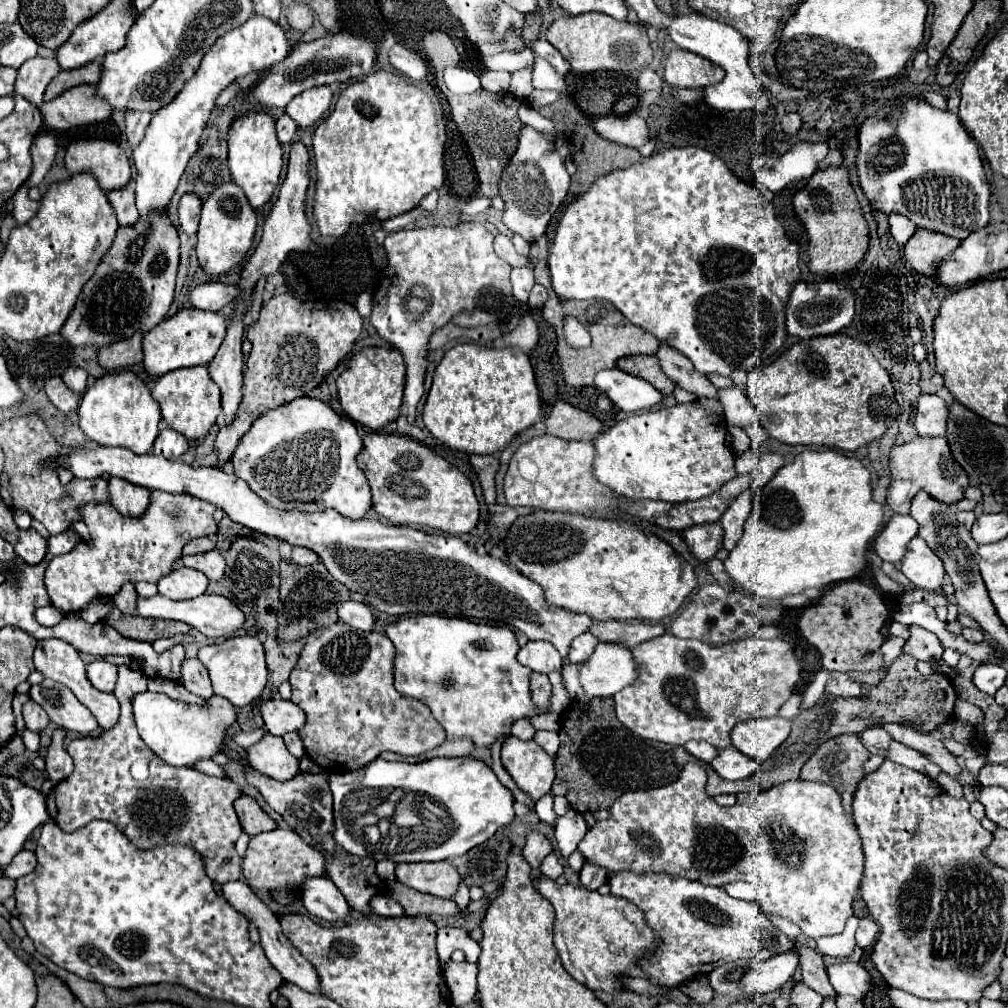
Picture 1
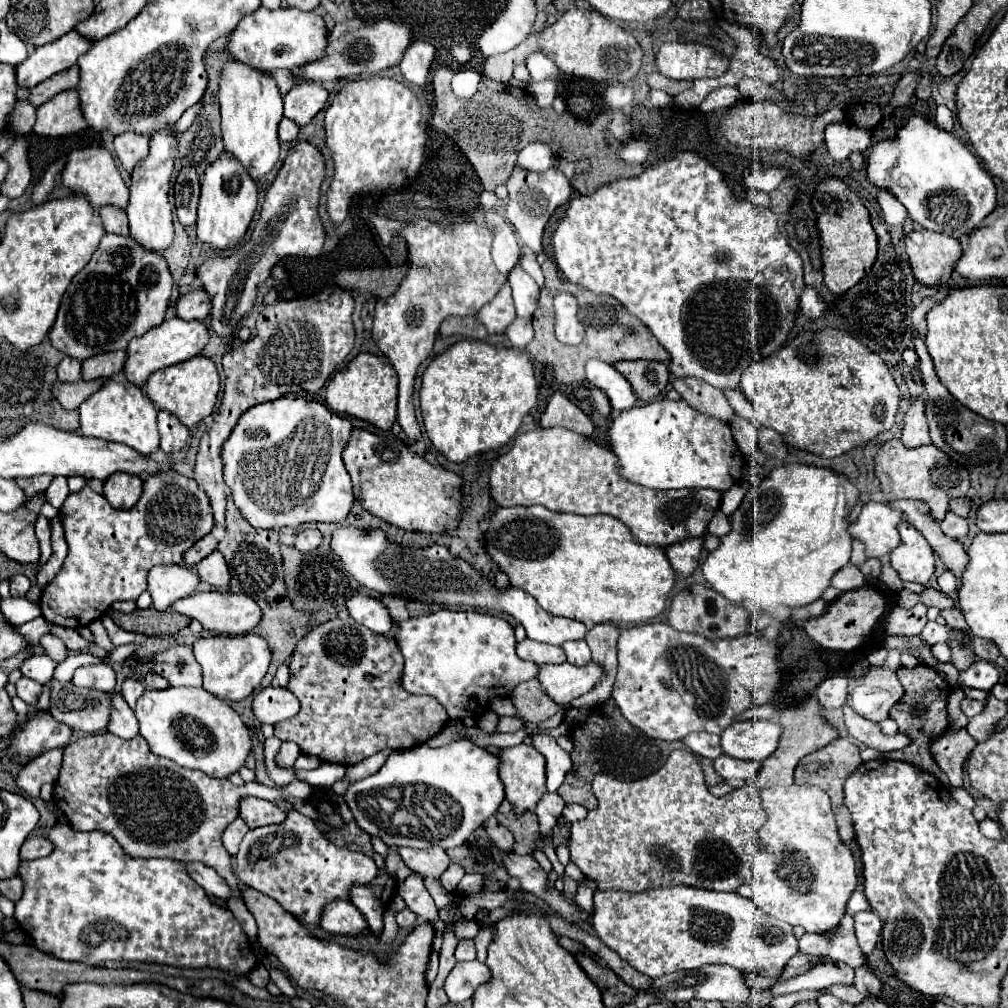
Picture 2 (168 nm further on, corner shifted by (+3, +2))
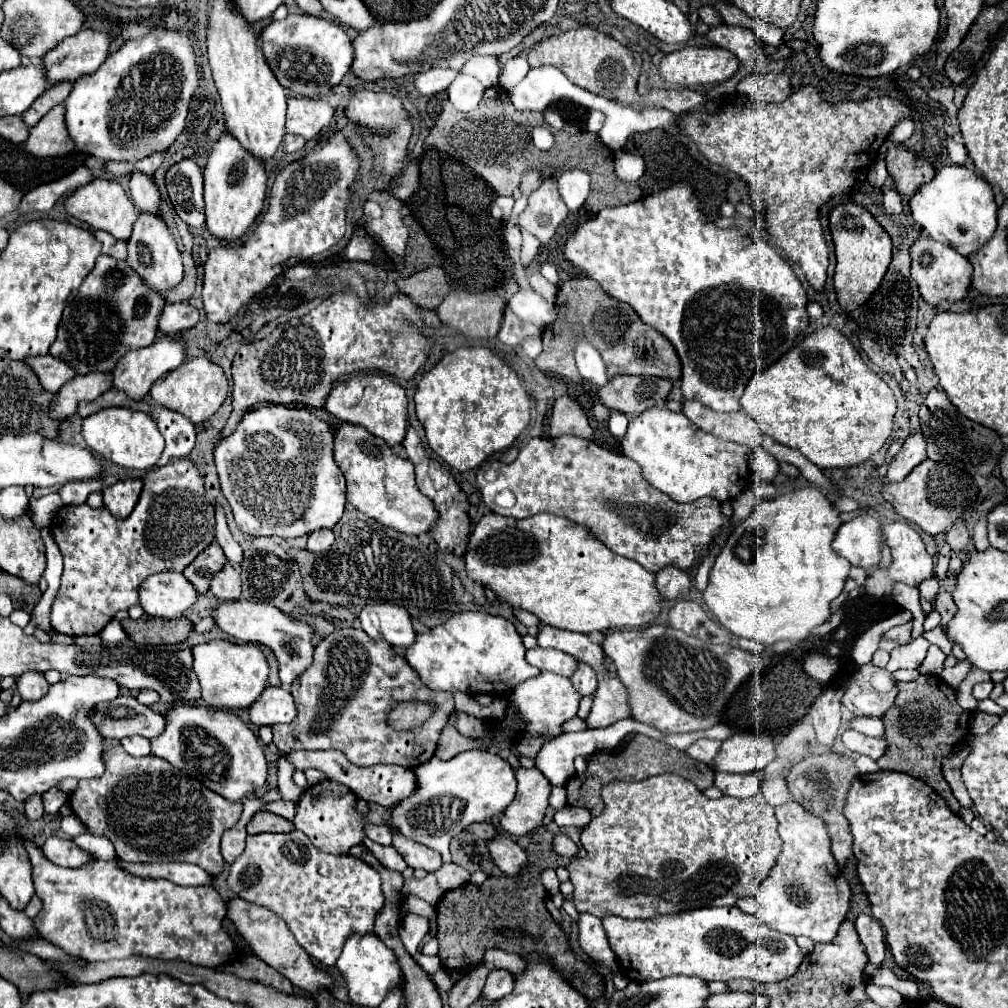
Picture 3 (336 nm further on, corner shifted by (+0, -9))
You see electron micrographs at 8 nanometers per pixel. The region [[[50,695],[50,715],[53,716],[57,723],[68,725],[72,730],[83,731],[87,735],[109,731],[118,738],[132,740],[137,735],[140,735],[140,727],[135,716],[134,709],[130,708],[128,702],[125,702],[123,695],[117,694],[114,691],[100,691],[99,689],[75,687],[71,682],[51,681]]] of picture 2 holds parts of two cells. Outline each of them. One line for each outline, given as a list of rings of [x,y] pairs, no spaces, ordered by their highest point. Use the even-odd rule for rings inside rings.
[[[51,681],[50,715],[57,723],[87,735],[107,731],[114,691],[75,687],[71,682]]]
[[[114,693],[112,697],[112,712],[107,731],[125,740],[132,740],[140,735],[140,727],[135,711],[130,708],[128,702],[125,702],[123,695]]]

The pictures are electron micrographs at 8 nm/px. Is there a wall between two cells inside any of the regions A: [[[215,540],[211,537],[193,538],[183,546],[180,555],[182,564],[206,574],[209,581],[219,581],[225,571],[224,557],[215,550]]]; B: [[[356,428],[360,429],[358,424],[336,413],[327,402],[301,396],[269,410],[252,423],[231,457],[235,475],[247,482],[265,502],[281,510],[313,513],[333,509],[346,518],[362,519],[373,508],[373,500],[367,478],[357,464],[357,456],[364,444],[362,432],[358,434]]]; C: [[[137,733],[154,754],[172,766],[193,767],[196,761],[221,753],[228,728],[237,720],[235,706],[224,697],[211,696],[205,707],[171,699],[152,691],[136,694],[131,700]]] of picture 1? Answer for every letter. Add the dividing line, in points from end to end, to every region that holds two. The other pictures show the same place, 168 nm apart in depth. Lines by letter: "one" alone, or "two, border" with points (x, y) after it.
A: two, border (214, 549), (198, 553), (183, 555)
B: one
C: one

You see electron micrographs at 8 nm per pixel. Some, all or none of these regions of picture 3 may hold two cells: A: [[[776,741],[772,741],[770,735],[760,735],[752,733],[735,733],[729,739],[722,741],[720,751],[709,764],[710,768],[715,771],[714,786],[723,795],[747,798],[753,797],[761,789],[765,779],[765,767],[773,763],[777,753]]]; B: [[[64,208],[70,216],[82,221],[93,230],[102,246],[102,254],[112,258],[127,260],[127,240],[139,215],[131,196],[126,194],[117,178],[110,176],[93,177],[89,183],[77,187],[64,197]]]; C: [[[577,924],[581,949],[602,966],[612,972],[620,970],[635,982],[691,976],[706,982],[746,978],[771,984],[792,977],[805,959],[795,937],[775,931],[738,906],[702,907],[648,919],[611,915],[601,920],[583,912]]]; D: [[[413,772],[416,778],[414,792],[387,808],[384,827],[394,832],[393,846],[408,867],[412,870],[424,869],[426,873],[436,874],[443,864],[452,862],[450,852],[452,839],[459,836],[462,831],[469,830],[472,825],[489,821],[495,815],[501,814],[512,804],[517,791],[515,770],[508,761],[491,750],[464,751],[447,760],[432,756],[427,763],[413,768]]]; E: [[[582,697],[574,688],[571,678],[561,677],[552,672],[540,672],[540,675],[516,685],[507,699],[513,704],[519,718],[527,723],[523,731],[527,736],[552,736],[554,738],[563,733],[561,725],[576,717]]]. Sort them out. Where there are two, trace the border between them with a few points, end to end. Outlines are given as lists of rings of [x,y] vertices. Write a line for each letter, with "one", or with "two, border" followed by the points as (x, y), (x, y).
A: two, border (762, 770), (757, 769), (746, 773), (715, 772)
B: two, border (94, 232), (99, 229), (107, 230), (118, 239), (126, 240)
C: two, border (602, 920), (609, 949), (616, 957), (616, 963), (620, 969)
D: two, border (394, 833), (400, 833), (407, 838), (432, 848), (441, 856), (443, 863)
E: one

